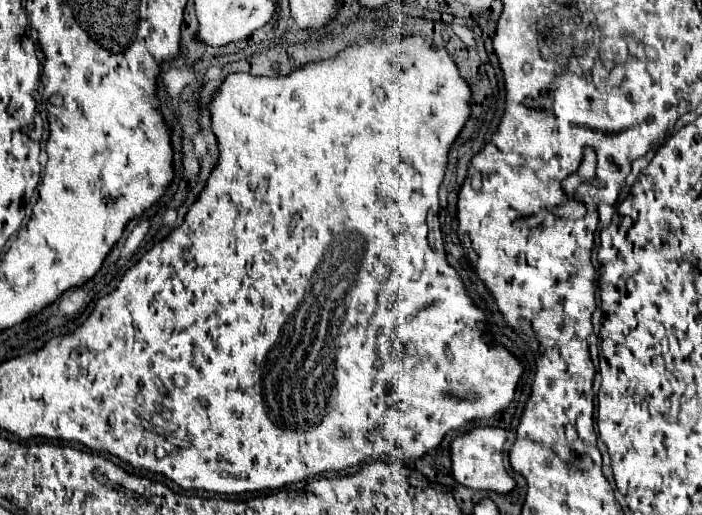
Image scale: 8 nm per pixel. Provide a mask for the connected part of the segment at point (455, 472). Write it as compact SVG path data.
M478 426L468 430L462 436L450 440L450 460L452 460L452 476L458 484L472 490L488 490L498 494L508 494L514 490L516 482L510 478L502 464L502 446L506 442L506 432L502 428Z

